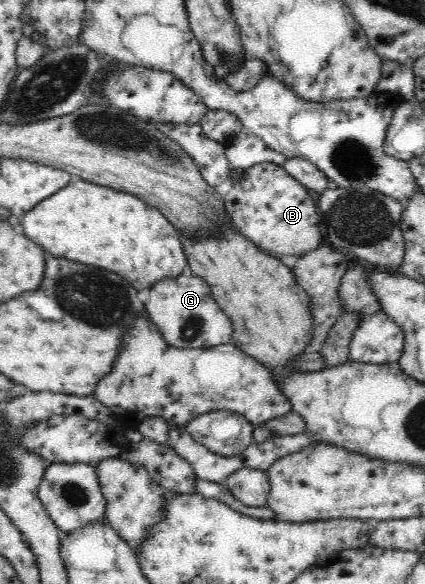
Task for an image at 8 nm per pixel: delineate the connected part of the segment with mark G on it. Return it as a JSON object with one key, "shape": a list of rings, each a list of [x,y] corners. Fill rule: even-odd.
{"shape":[[[195,274],[167,277],[149,289],[146,311],[159,333],[171,346],[180,349],[207,349],[232,343],[233,326],[229,316],[212,296],[210,285]]]}

